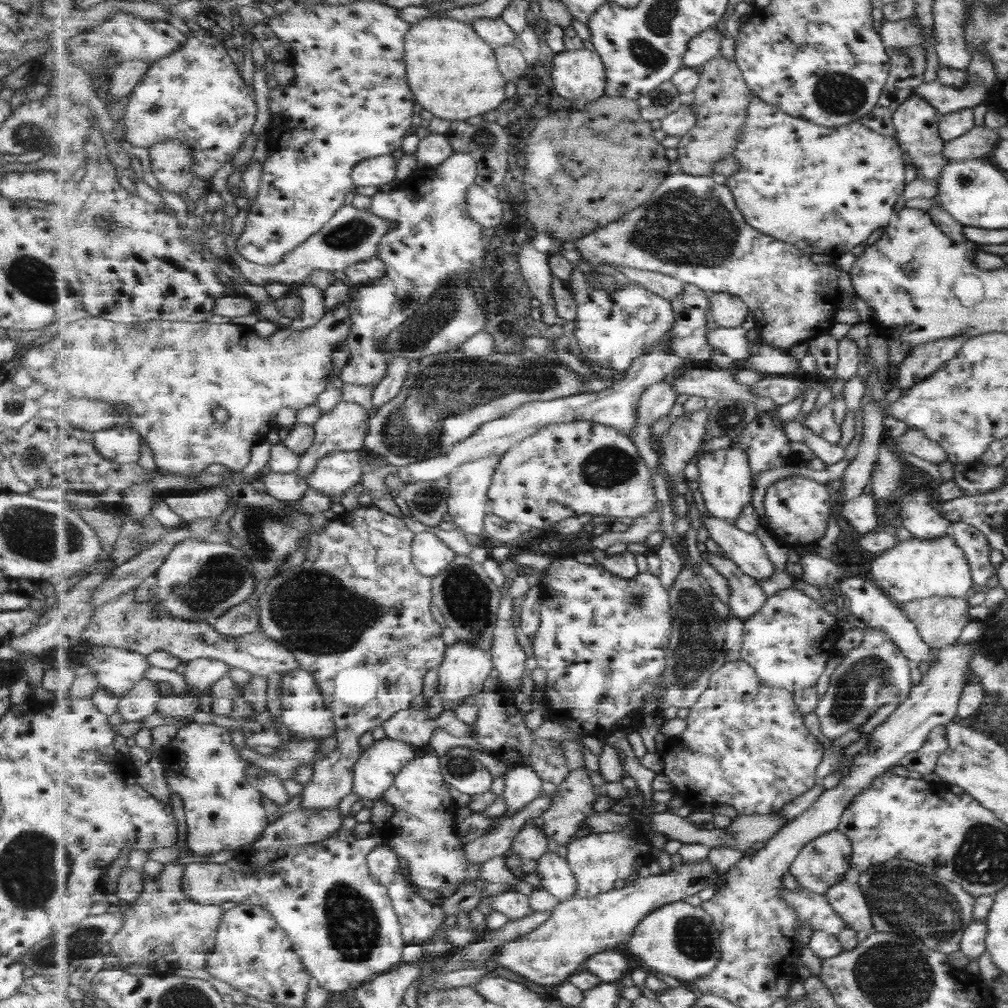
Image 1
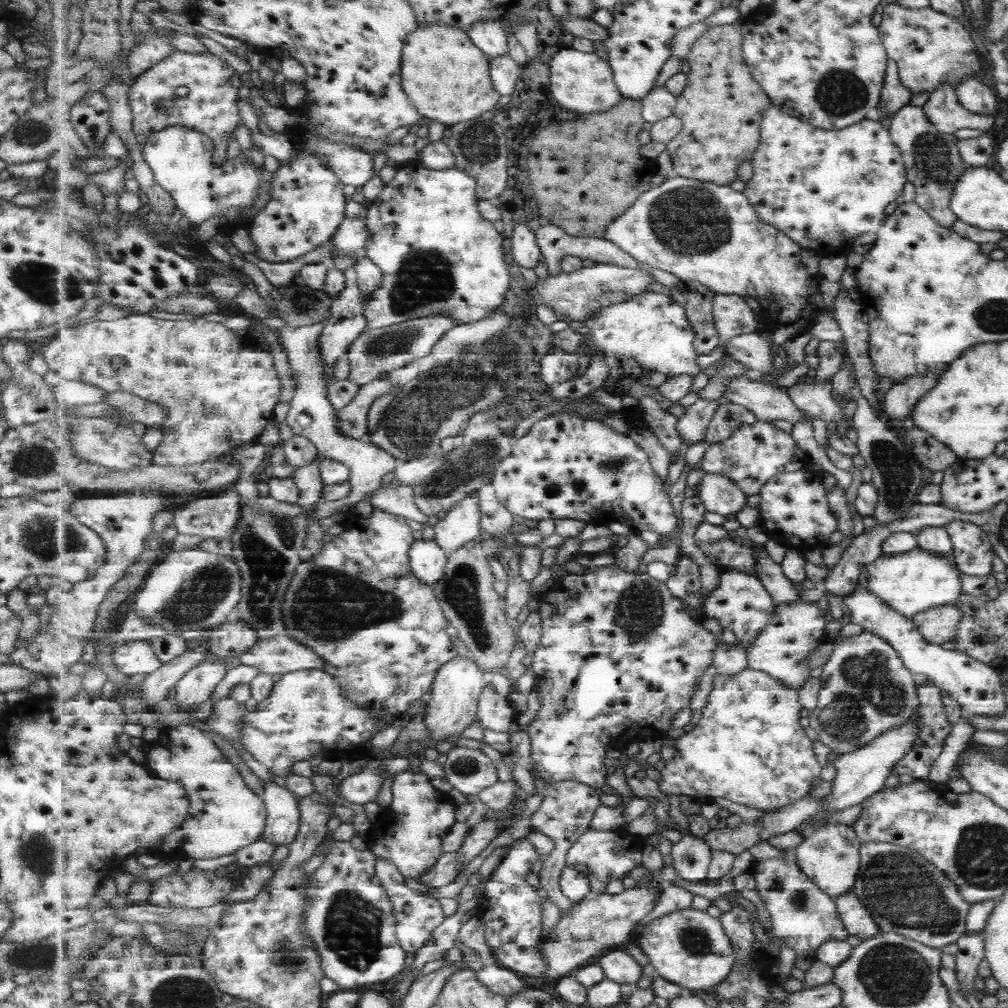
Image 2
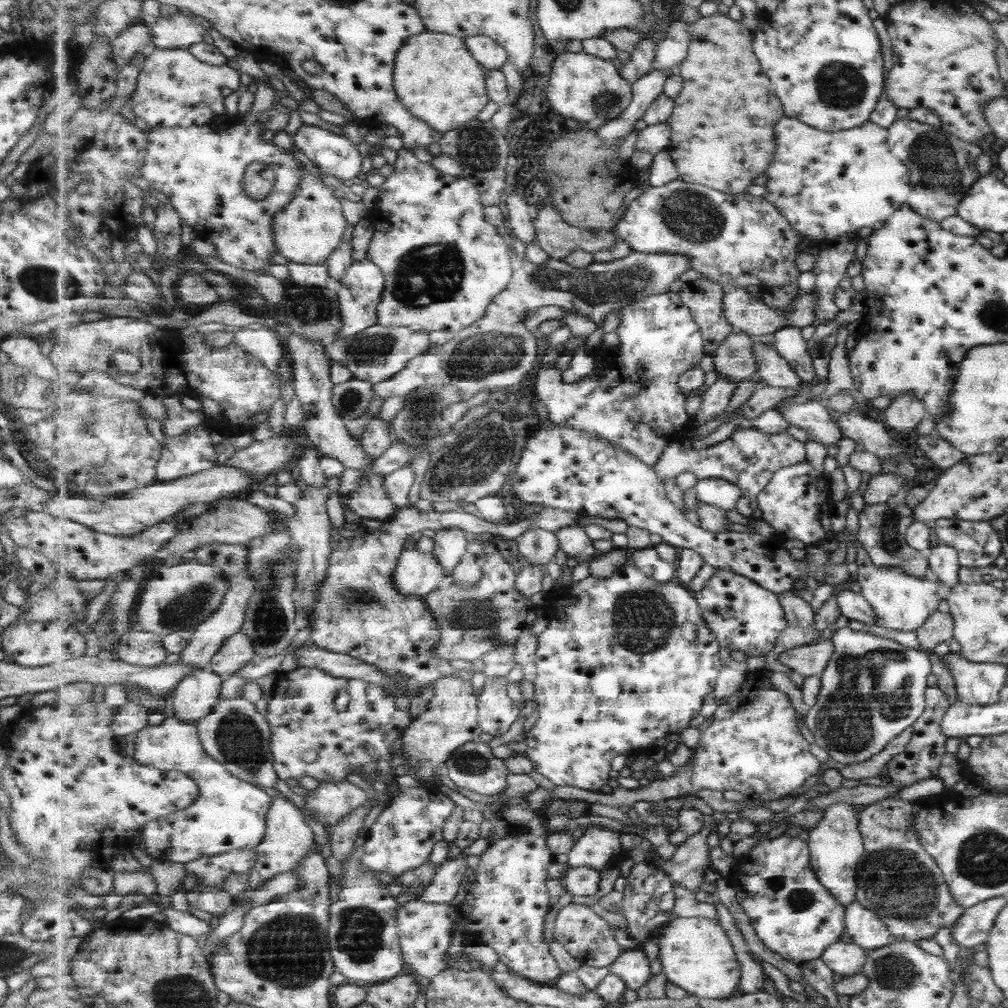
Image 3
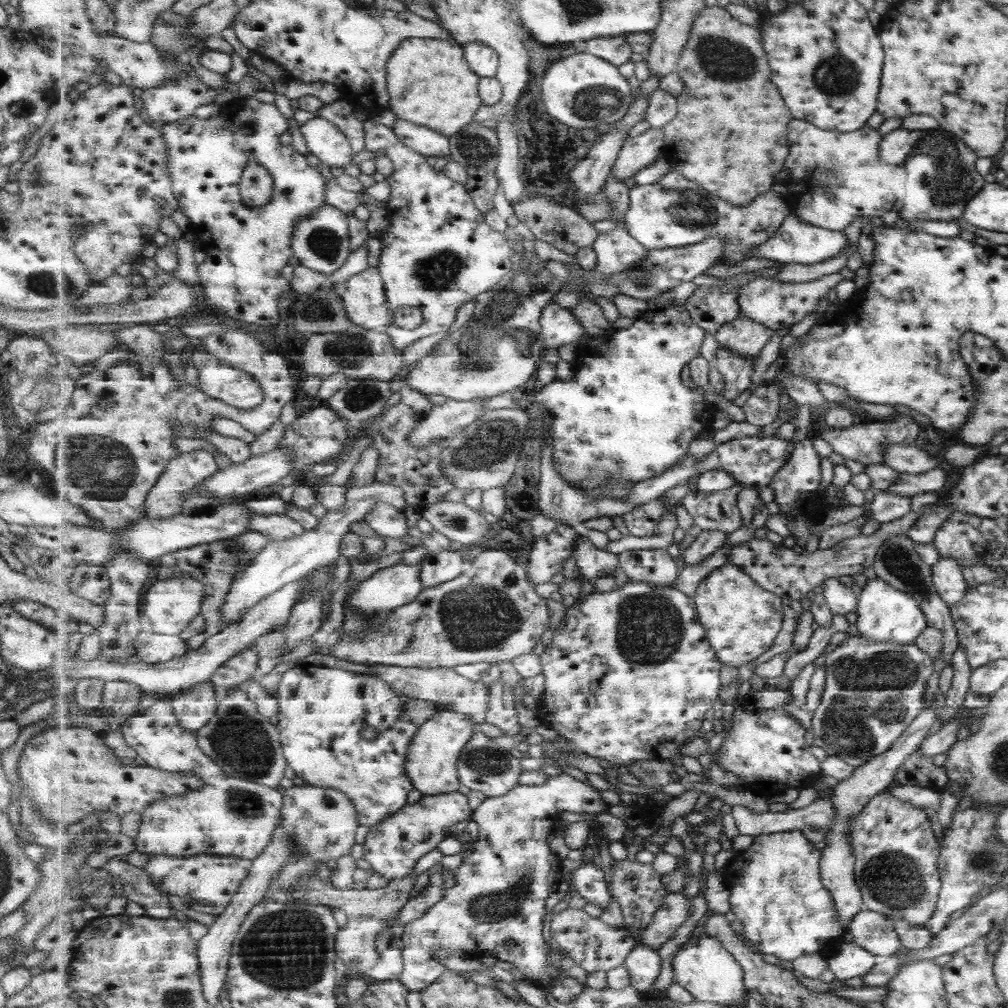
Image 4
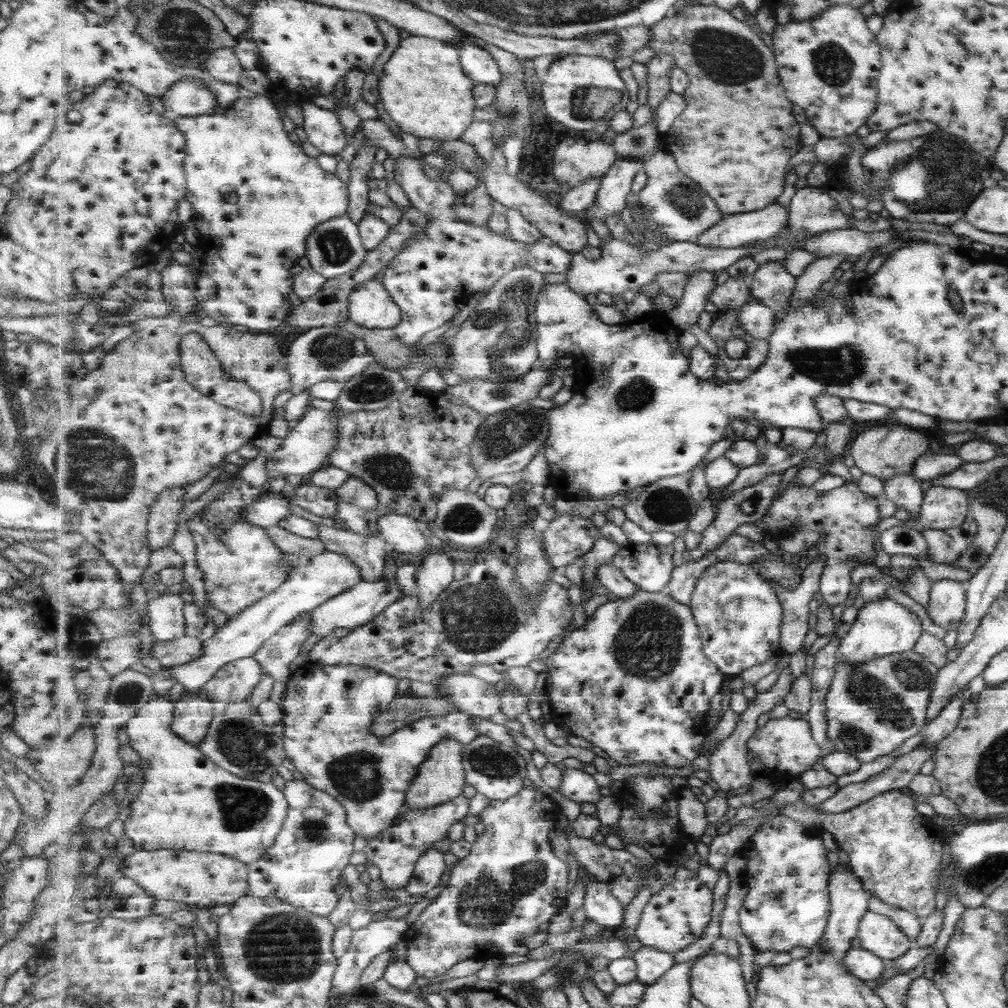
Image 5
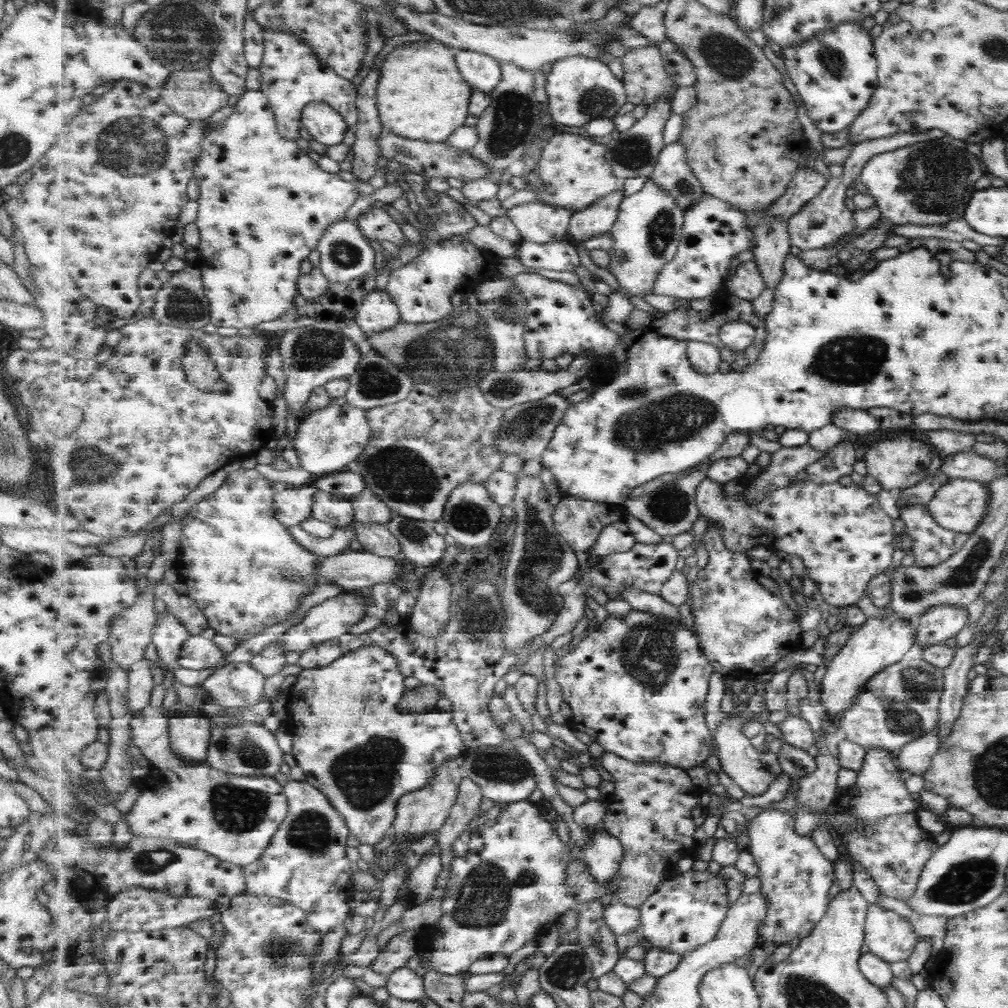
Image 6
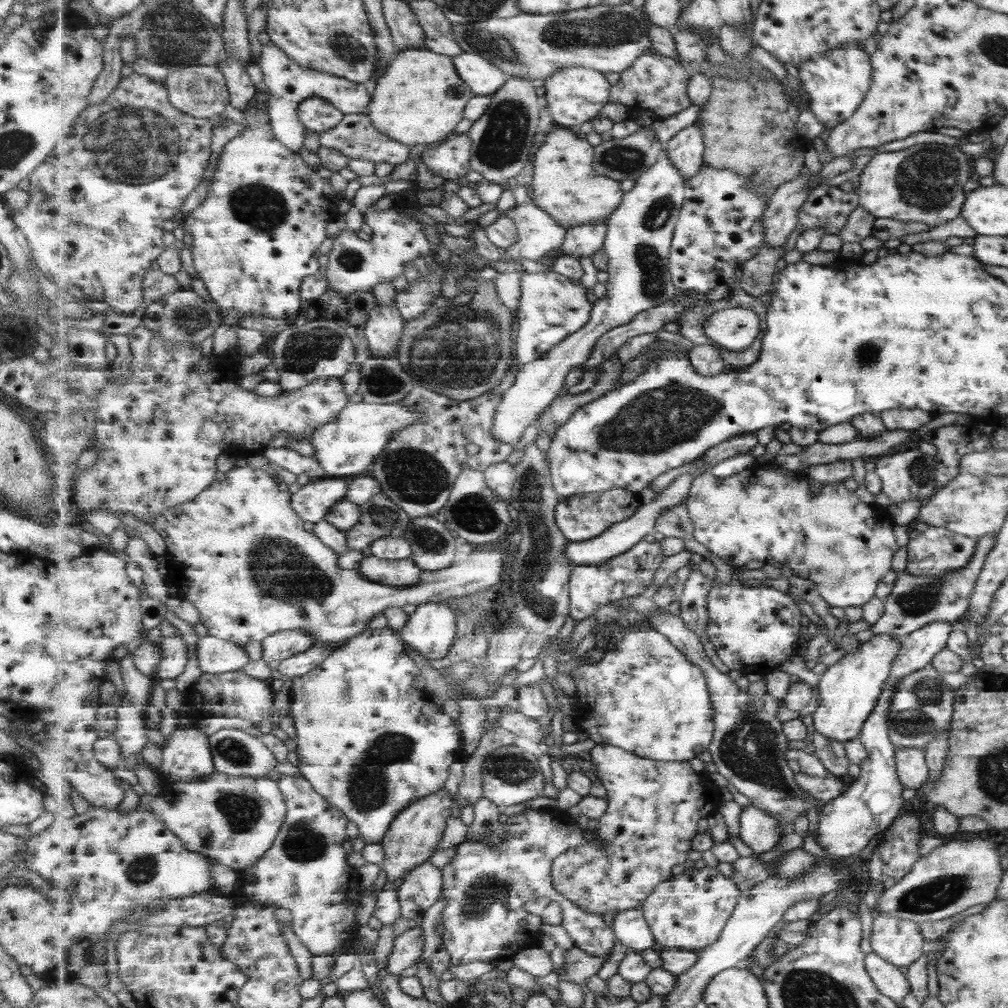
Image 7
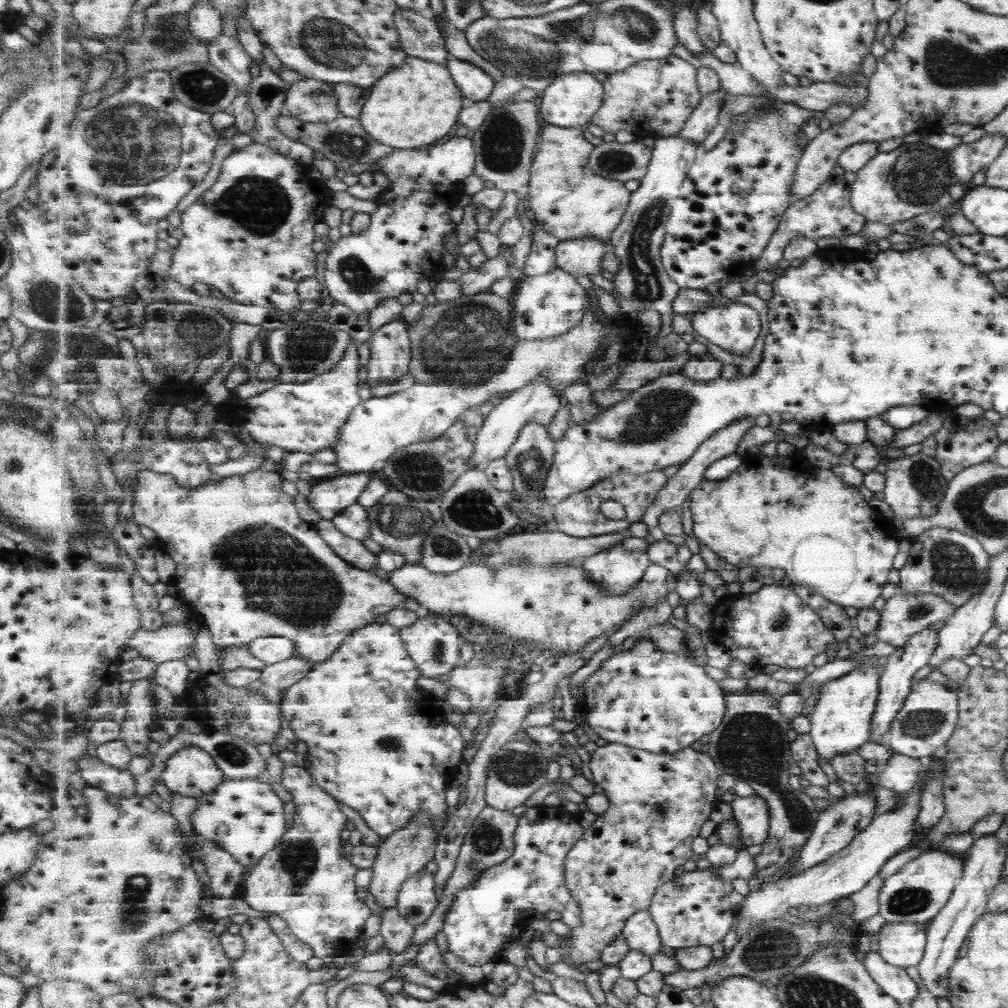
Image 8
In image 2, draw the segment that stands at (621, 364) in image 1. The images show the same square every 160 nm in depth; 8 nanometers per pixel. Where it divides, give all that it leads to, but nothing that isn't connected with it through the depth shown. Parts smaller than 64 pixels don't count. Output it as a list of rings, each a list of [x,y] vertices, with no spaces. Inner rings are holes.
[[[652,291],[632,296],[625,302],[606,306],[585,321],[585,330],[593,335],[595,350],[604,350],[611,361],[622,357],[634,359],[642,369],[670,374],[701,372],[697,364],[696,334],[688,319],[686,307],[670,295]]]

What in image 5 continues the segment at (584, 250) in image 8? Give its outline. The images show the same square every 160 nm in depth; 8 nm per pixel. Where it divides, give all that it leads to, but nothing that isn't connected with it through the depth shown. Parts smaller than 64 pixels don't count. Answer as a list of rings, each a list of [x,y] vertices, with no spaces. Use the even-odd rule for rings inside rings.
[[[618,159],[602,178],[596,203],[580,216],[582,221],[591,226],[591,220],[598,219],[606,225],[609,218],[619,216],[627,208],[629,193],[634,192],[634,178],[643,167],[641,160]]]

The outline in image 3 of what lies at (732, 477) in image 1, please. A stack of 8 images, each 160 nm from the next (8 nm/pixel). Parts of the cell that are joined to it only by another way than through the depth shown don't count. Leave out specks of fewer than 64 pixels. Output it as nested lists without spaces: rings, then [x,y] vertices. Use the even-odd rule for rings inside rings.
[[[724,478],[698,479],[695,488],[698,500],[727,511],[736,510],[735,506],[742,496],[742,490],[739,486]]]

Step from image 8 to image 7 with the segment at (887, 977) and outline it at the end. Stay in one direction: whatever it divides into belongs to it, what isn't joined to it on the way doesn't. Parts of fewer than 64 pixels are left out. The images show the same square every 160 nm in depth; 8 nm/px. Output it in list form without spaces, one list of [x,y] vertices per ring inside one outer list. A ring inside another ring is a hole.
[[[873,953],[866,954],[866,973],[874,981],[874,985],[887,998],[892,998],[895,1002],[900,1002],[910,992],[910,985],[906,975],[901,973],[894,963],[887,962],[886,959]]]

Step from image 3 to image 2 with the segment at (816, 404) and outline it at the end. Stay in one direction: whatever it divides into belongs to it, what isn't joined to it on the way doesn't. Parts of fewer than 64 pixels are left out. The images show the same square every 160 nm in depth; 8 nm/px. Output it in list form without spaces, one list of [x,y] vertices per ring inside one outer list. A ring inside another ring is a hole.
[[[741,375],[733,377],[727,388],[724,396],[731,403],[751,409],[759,421],[776,420],[797,424],[803,418],[809,417],[813,420],[813,417],[801,410],[788,392],[781,390],[780,387],[763,384],[762,381],[757,382]]]

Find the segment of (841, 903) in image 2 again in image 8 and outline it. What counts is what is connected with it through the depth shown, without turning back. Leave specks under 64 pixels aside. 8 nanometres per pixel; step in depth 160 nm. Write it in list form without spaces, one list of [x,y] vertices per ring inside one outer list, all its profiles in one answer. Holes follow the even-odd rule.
[[[910,922],[884,923],[875,933],[876,953],[893,966],[915,966],[922,957],[925,926]]]

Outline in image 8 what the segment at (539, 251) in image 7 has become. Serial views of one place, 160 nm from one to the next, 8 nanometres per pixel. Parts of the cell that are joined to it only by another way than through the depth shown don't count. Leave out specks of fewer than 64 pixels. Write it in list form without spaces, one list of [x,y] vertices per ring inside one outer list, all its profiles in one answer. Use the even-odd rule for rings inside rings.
[[[499,252],[494,258],[488,258],[476,269],[461,275],[459,282],[462,286],[462,296],[475,296],[480,292],[489,291],[489,288],[501,280],[508,278],[510,273],[510,260],[505,253]]]

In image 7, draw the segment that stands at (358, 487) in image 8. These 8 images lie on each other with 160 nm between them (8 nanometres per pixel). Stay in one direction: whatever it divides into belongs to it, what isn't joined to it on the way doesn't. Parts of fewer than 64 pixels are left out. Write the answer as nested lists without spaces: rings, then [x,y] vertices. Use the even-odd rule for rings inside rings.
[[[328,477],[314,483],[304,483],[292,494],[292,507],[304,522],[318,523],[327,516],[328,510],[346,499],[347,478]]]

